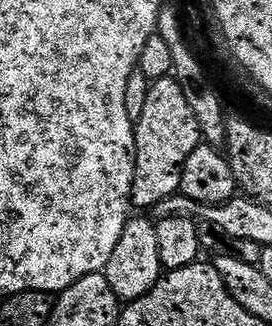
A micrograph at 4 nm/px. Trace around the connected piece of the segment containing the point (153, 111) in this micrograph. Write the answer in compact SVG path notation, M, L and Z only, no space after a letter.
M173 75L149 82L150 90L142 101L142 110L134 122L134 178L130 204L135 210L150 211L182 188L184 163L188 155L203 144L200 123L196 123L188 99Z

